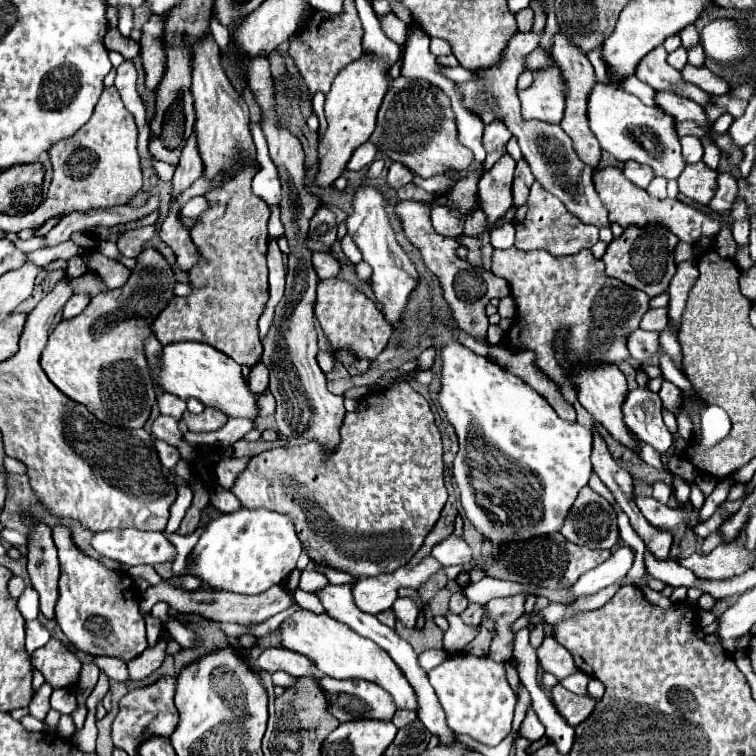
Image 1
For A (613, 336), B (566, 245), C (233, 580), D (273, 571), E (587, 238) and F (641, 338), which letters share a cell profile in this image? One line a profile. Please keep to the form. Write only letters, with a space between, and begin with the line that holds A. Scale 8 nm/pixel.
A
B E
C D
F

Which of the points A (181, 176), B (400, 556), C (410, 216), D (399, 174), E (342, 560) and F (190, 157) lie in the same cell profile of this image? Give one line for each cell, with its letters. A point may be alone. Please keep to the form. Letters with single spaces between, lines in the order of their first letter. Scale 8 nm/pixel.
A F
B E
C
D

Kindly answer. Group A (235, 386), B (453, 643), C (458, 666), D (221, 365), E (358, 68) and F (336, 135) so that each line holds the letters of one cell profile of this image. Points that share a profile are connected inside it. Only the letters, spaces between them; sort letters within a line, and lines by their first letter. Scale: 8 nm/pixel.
A D
B
C
E F

